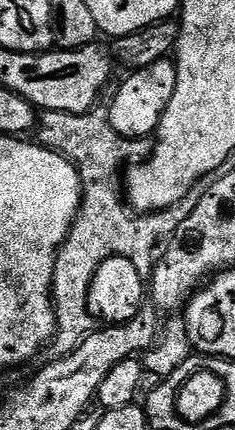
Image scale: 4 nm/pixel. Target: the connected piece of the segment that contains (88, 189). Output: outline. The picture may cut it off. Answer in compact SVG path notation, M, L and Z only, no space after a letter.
M97 112L50 113L47 117L50 127L61 130L58 133L53 129L40 130L40 140L47 143L48 148L56 149L77 166L83 186L81 209L55 259L51 292L57 311L57 332L51 349L57 355L75 352L98 328L97 318L89 314L89 288L101 264L112 257L122 257L131 259L141 274L152 274L167 251L169 240L179 227L183 227L187 215L195 211L202 194L200 188L195 188L170 209L144 215L134 213L123 196L121 164L129 157L129 149L125 146L128 144L115 131L108 116Z

